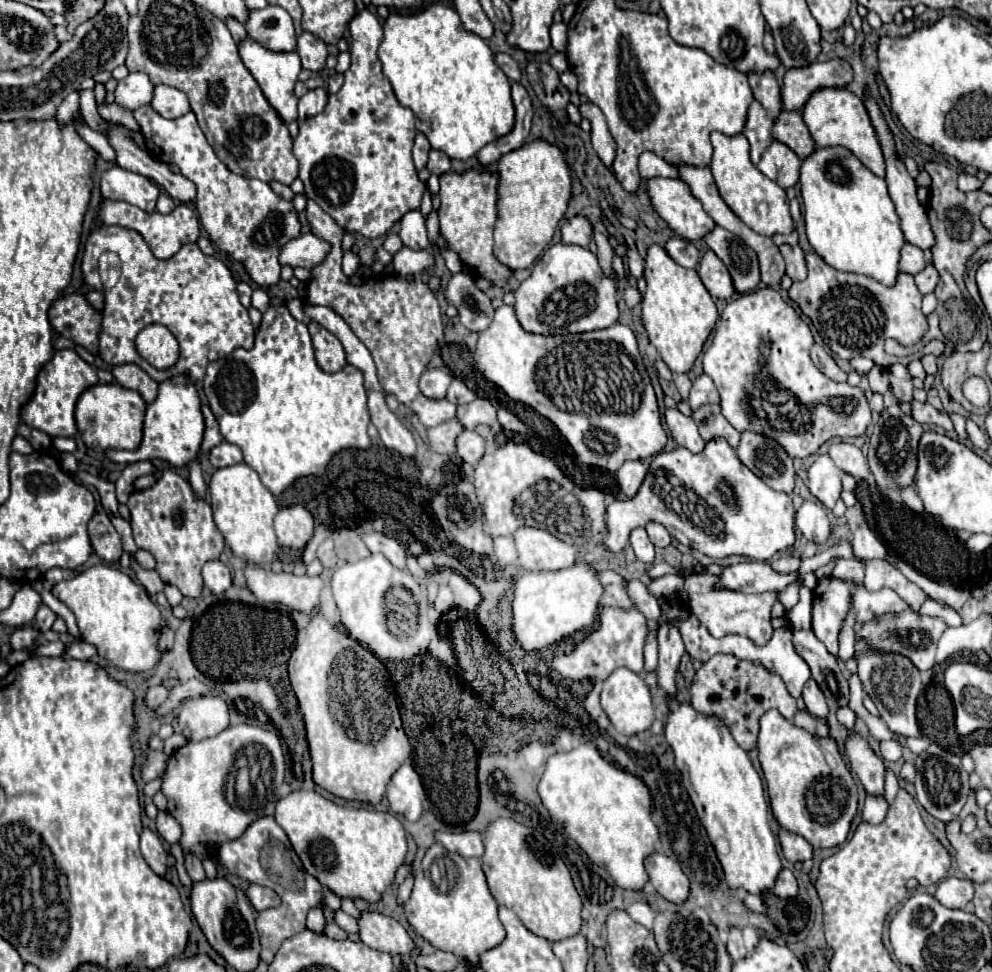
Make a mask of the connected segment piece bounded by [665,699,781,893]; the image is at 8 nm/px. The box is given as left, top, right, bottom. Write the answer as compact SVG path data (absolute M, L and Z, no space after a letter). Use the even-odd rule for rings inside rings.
M679 699L669 701L665 739L675 753L675 765L681 771L683 785L721 861L727 885L733 889L743 887L749 893L771 889L781 871L781 859L777 841L767 825L763 781L749 753L737 745L719 715L699 713L691 703Z

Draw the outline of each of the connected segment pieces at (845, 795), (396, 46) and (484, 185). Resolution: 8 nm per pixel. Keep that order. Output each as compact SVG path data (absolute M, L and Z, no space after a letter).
M777 709L763 713L759 725L759 763L767 781L769 803L777 823L787 831L805 837L813 847L841 845L849 835L853 817L857 815L857 785L837 741L797 727Z
M431 3L409 15L389 13L383 23L383 31L385 37L379 45L383 75L391 81L397 101L415 113L417 131L429 139L433 149L441 149L451 159L469 159L477 155L481 147L511 131L515 109L509 79L495 65L493 51L487 47L485 39L467 31L453 7Z
M473 167L465 169L461 175L449 171L439 175L439 197L441 197L441 207L439 207L439 221L441 221L441 235L447 239L449 249L455 251L463 265L477 273L477 277L489 279L493 287L505 287L513 271L503 265L495 257L495 239L493 239L493 229L499 219L497 211L497 201L499 201L499 173L497 171L487 171L483 167Z

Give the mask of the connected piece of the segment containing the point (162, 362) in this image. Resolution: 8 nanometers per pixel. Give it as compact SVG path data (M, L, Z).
M159 323L145 327L137 335L137 351L157 369L169 369L179 359L175 335L167 327L161 327Z

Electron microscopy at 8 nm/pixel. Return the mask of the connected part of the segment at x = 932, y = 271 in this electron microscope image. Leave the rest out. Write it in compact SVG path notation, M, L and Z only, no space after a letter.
M931 263L923 271L919 271L915 275L915 283L917 283L921 293L931 293L935 289L935 285L937 285L937 279L939 279L939 273Z

